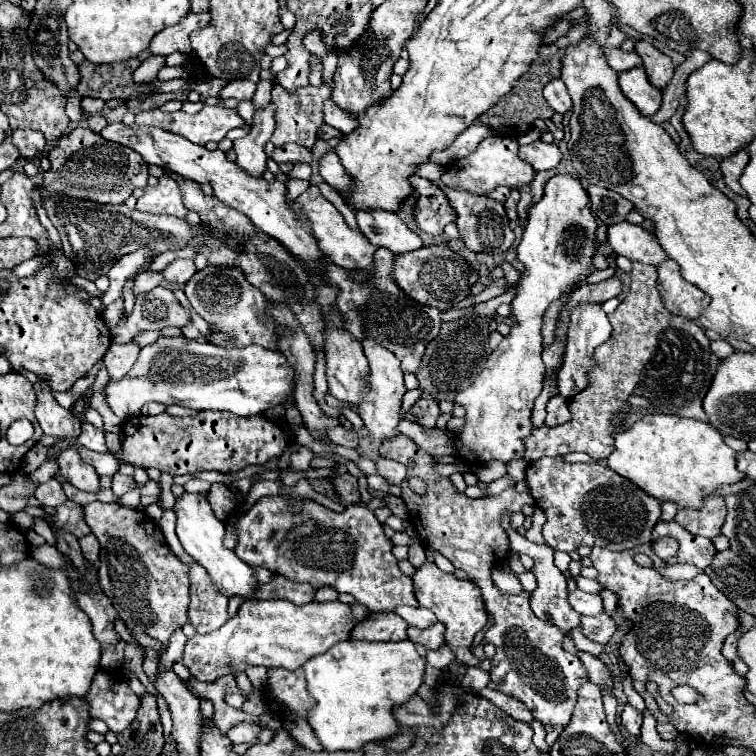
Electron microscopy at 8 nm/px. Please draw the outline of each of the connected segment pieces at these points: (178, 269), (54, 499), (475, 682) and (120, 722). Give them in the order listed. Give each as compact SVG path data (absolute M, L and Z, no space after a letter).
M174 259L164 271L164 279L170 281L170 283L178 283L178 285L184 285L192 275L196 273L196 267L194 267L194 261L192 259Z
M52 477L50 481L38 485L34 495L42 505L50 505L50 507L58 507L58 505L62 505L66 501L62 485L60 485L60 481L56 477Z
M468 667L468 673L462 679L462 687L468 691L480 693L488 685L488 681L490 681L490 677L486 671L482 671L480 667Z
M98 669L94 675L86 701L90 703L90 715L102 719L114 733L124 731L140 709L140 697L122 677L110 675L106 669Z

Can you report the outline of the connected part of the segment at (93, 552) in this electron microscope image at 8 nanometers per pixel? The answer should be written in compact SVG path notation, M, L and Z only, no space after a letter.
M86 535L80 539L80 547L82 547L82 555L86 557L88 563L96 563L98 561L98 553L100 553L100 545L98 539L94 535Z

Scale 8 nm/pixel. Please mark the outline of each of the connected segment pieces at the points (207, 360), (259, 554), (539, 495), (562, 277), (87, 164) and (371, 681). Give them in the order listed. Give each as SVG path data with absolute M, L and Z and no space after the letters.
M158 337L156 343L140 351L134 367L120 379L108 381L104 397L110 409L122 419L140 415L142 405L158 401L164 405L184 405L198 411L218 409L234 415L260 415L270 407L284 405L286 421L303 423L296 405L290 405L296 385L294 369L280 351L270 351L258 345L244 349L220 349L208 343L186 341L184 337Z
M262 497L248 513L238 517L236 555L248 565L266 567L312 587L334 587L338 593L350 593L372 613L388 613L398 605L418 607L412 579L398 569L392 555L392 541L384 535L374 513L362 505L350 505L344 513L334 513L320 505L320 511L308 511L310 501L302 505L302 513L292 515L284 497Z
M542 457L532 461L526 469L526 483L530 495L546 515L544 523L544 539L552 549L572 553L582 545L588 547L606 547L612 551L624 551L636 547L644 541L650 541L650 533L660 519L660 503L652 501L642 489L632 485L628 479L620 477L612 469L600 463L564 463L562 457Z
M558 173L554 175L546 187L542 199L532 205L528 213L528 225L524 227L524 237L518 245L518 259L526 265L526 271L522 273L518 281L518 295L512 301L512 315L516 317L516 325L510 329L510 335L504 337L500 347L488 357L488 363L484 371L478 375L478 379L456 395L456 403L460 403L466 409L466 427L456 439L456 451L460 453L460 459L466 463L488 463L492 459L498 459L502 463L508 463L512 459L522 459L524 455L524 437L532 431L532 405L538 393L542 391L544 383L544 363L542 363L542 315L546 307L562 297L574 283L586 281L586 277L592 273L592 255L594 255L594 243L596 243L596 221L590 211L590 199L582 183L572 177L570 173Z
M76 127L68 135L60 137L56 147L48 153L48 159L52 167L44 173L44 193L56 191L96 203L124 203L136 187L146 187L148 181L148 163L144 163L136 151L108 143L100 139L98 133L84 127Z
M350 639L350 641L336 643L334 647L330 647L330 649L328 649L328 653L324 653L324 655L320 655L320 657L314 657L314 659L306 661L302 669L306 671L308 691L310 691L310 693L312 693L312 697L318 701L318 703L316 703L316 707L314 707L314 709L310 709L308 723L310 723L310 727L314 729L314 733L318 735L320 743L324 745L324 749L326 749L326 751L338 751L338 749L342 749L342 751L356 751L356 749L364 747L366 743L370 743L370 741L384 741L384 739L390 739L390 737L394 737L394 735L398 735L398 733L400 733L400 723L396 721L396 717L394 717L394 713L392 713L392 711L394 711L394 707L396 707L396 705L402 705L402 703L410 701L410 699L416 695L418 687L420 687L420 685L422 685L422 681L424 681L426 659L418 655L418 651L416 651L414 643L412 643L412 641L408 641L408 639L406 639L406 641L400 641L400 643L368 643L368 641L352 641L352 639Z

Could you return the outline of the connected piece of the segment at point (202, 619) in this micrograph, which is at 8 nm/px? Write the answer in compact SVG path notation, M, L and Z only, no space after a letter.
M190 565L190 623L196 625L198 633L210 633L228 621L228 597L224 597L212 583L204 567Z

